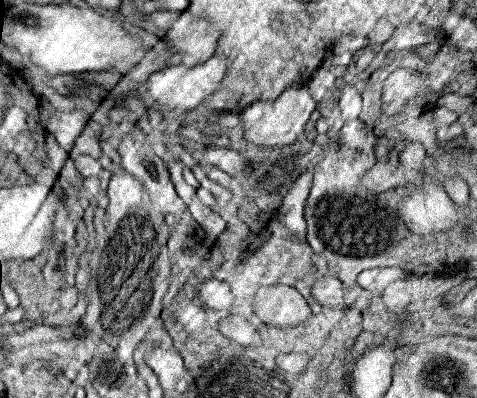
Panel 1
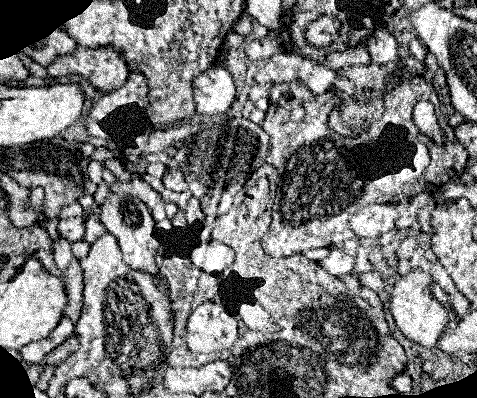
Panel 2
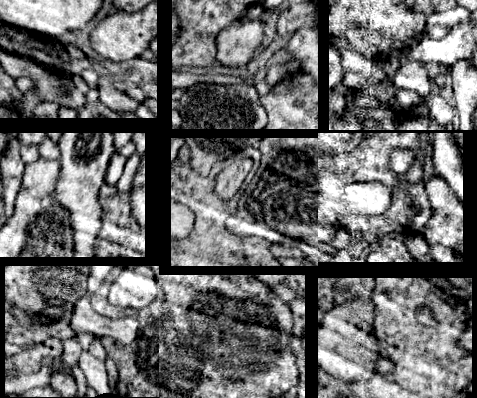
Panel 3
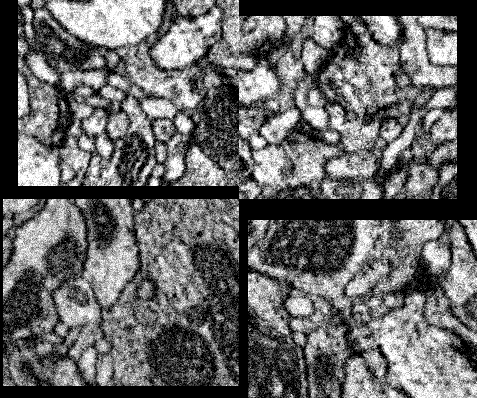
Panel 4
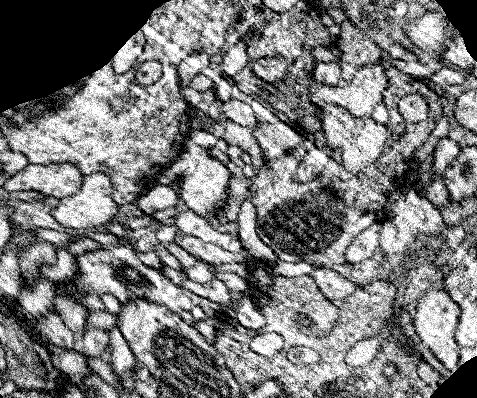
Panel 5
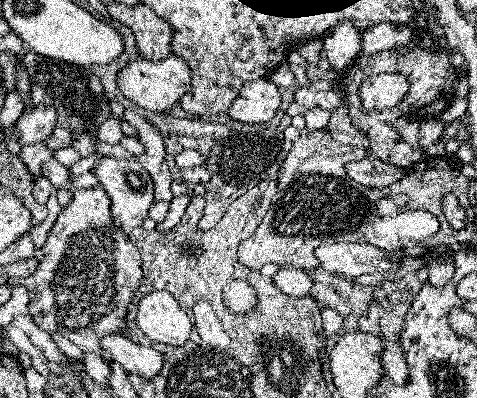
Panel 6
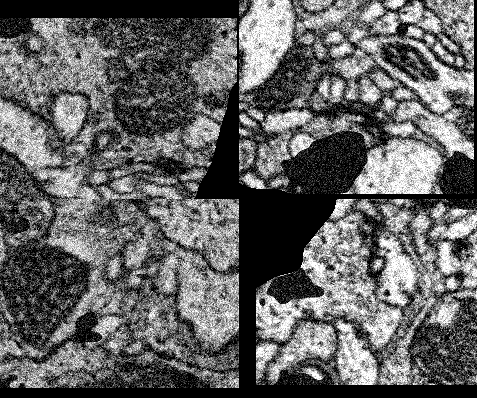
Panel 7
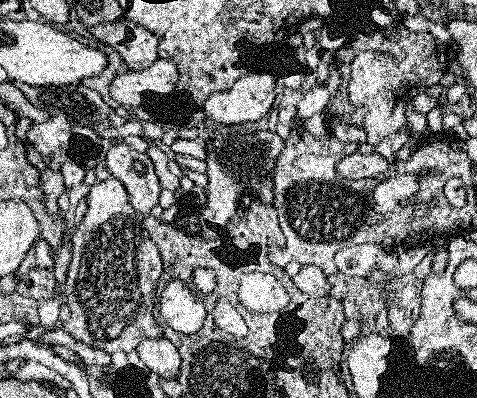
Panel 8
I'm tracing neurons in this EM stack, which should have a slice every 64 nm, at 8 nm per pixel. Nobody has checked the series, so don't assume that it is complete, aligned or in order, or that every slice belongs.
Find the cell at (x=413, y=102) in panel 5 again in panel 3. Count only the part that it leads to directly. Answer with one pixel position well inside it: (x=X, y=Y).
(x=401, y=160)

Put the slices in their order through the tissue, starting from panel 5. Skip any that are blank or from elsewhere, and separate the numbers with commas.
5, 1, 8, 6, 2, 3, 7, 4

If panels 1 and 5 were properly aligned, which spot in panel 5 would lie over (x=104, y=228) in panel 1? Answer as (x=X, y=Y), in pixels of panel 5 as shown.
(x=149, y=383)

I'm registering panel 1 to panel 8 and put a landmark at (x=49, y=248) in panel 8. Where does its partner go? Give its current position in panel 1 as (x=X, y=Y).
(x=76, y=234)

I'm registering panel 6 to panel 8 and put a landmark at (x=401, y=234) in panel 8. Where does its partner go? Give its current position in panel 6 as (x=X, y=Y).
(x=400, y=244)

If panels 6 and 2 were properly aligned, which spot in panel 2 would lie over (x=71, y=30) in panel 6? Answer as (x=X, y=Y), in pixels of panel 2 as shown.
(x=22, y=115)

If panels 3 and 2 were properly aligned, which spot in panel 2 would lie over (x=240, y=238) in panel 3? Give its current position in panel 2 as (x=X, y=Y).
(x=281, y=253)

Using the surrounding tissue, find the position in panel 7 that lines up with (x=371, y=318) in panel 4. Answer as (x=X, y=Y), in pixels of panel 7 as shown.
(x=154, y=250)

